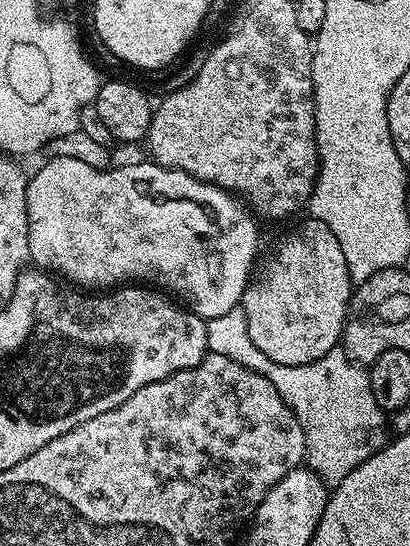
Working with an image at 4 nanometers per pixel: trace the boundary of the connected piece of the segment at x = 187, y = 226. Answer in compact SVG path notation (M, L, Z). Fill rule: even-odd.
M51 156L50 162L43 169L38 169L29 178L32 183L32 191L26 191L26 215L32 215L32 219L28 222L28 240L30 245L68 245L68 253L66 253L66 272L63 276L69 281L74 282L76 279L94 279L96 281L96 291L105 287L114 287L119 283L128 283L128 275L142 275L142 273L154 273L158 271L160 275L160 284L157 288L165 291L167 294L173 295L189 312L203 319L219 317L220 315L228 315L228 311L239 308L242 293L246 290L246 286L252 277L252 270L244 267L244 249L234 249L234 245L260 245L260 235L258 229L254 226L255 218L248 212L247 206L235 194L228 193L226 190L219 188L218 185L212 185L209 181L197 181L196 178L188 175L179 169L165 169L162 165L147 163L147 165L122 165L111 167L108 169L93 169L88 167L88 163L80 163L80 159L68 159L67 157ZM38 235L46 235L48 239L40 241L36 239ZM182 293L200 293L200 299L196 303L192 303L186 295Z

